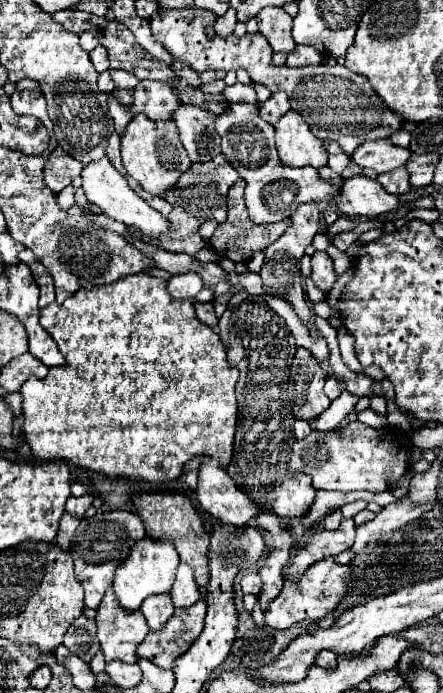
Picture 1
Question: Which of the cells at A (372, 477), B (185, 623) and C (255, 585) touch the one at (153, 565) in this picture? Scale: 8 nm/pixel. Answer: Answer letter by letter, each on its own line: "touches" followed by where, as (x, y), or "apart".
A: apart
B: apart
C: apart

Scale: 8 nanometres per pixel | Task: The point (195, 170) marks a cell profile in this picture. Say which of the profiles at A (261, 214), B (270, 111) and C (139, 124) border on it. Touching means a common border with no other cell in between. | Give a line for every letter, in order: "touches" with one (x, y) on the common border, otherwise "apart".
A: touches (231, 165)
B: apart
C: touches (177, 181)

